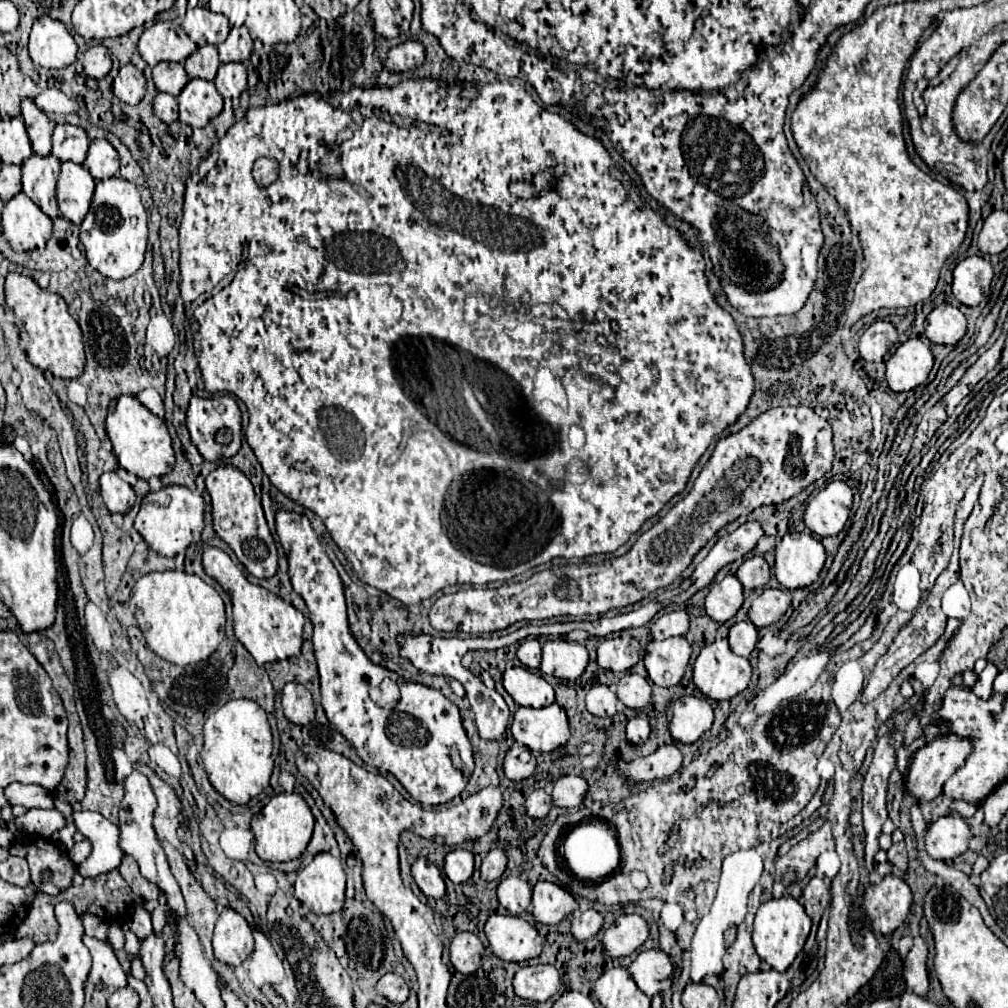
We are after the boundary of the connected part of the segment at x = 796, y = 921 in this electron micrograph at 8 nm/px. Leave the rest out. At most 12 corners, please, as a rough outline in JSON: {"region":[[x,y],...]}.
{"region":[[785,895],[757,909],[753,945],[785,971],[805,945],[811,919]]}

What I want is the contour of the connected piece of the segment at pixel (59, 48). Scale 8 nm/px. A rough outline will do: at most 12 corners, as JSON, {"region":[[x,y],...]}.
{"region":[[61,21],[33,23],[29,55],[39,67],[75,63],[77,43]]}

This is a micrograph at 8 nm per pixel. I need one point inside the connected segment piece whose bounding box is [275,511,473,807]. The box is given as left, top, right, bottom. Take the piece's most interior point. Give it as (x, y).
(422, 742)

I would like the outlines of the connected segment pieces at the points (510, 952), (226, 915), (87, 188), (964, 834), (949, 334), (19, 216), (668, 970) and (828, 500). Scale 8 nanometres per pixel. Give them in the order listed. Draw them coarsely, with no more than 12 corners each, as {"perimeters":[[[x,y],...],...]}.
{"perimeters":[[[491,915],[485,935],[499,959],[539,957],[547,945],[531,923]],[[231,907],[217,919],[215,957],[233,967],[253,953],[249,923]],[[61,163],[59,213],[81,223],[95,179],[79,163]],[[959,815],[927,829],[933,859],[953,861],[969,849],[971,831]],[[943,303],[925,321],[931,343],[957,345],[967,333],[965,315]],[[23,191],[3,209],[15,251],[43,247],[53,221]],[[665,951],[639,953],[629,973],[647,997],[671,987]],[[843,481],[821,489],[805,509],[805,527],[835,537],[853,493]]]}

